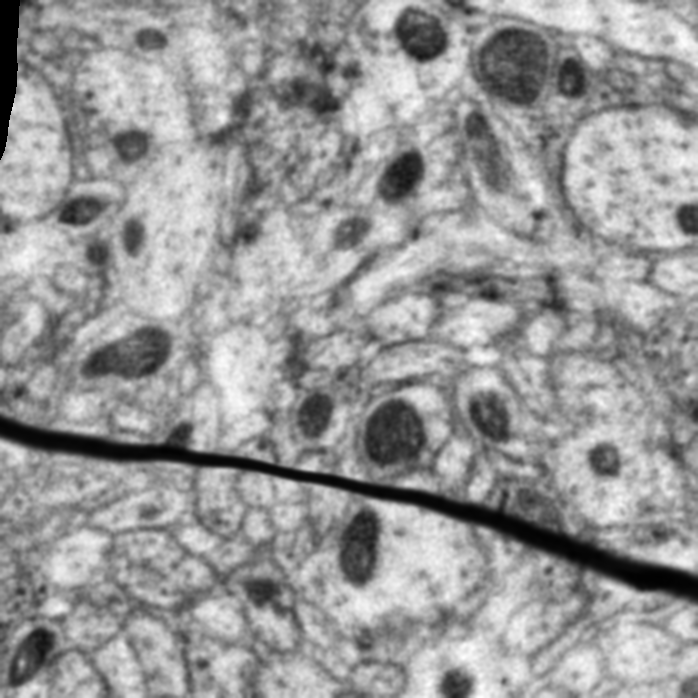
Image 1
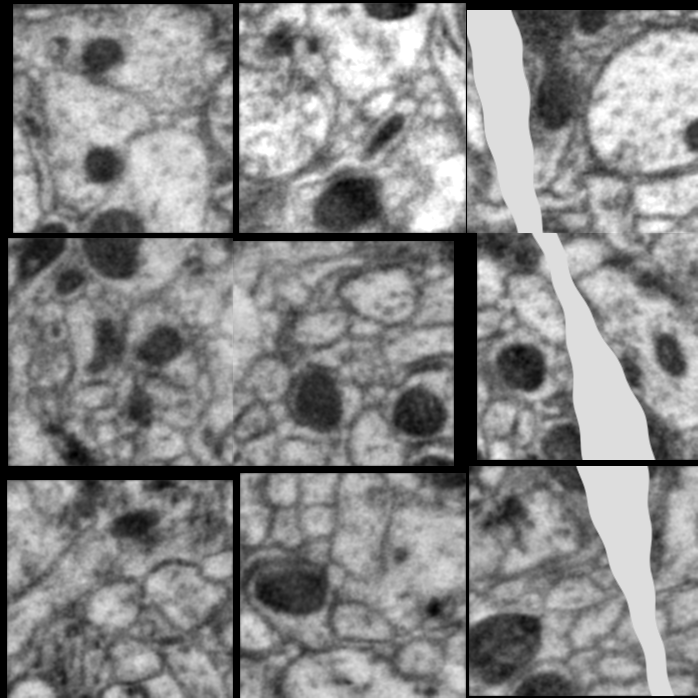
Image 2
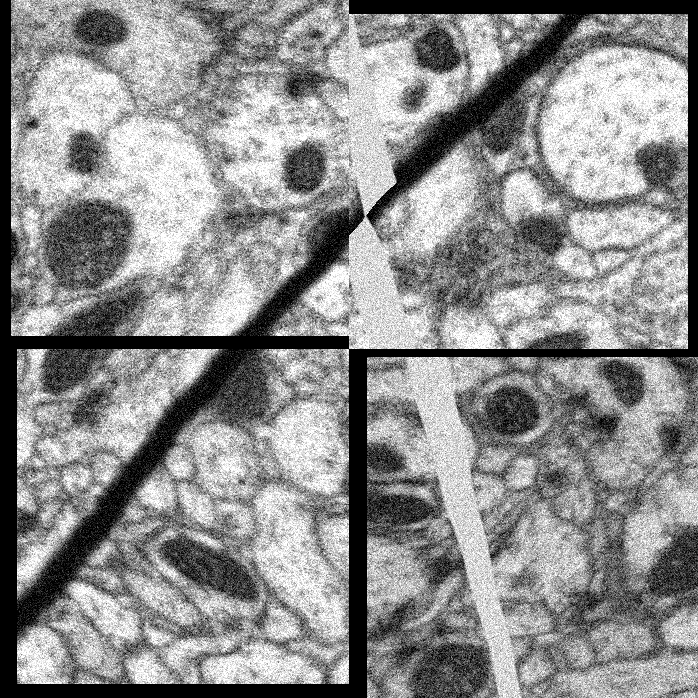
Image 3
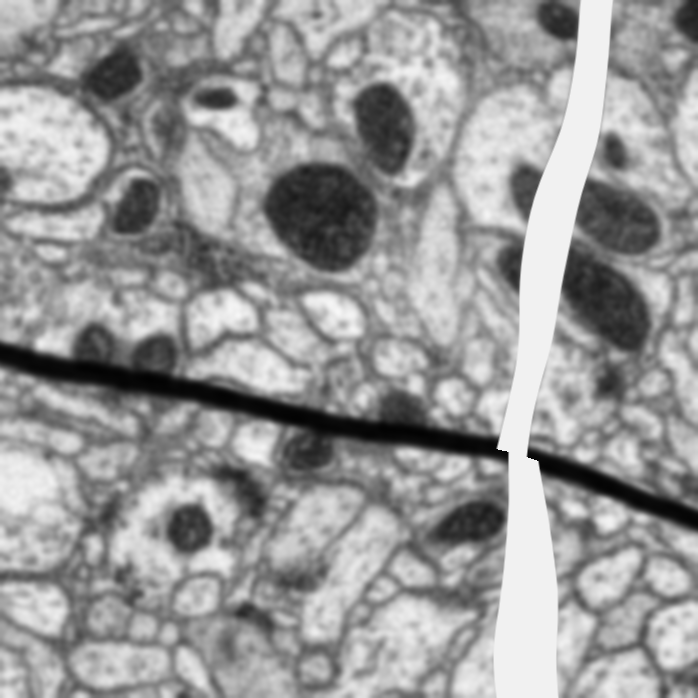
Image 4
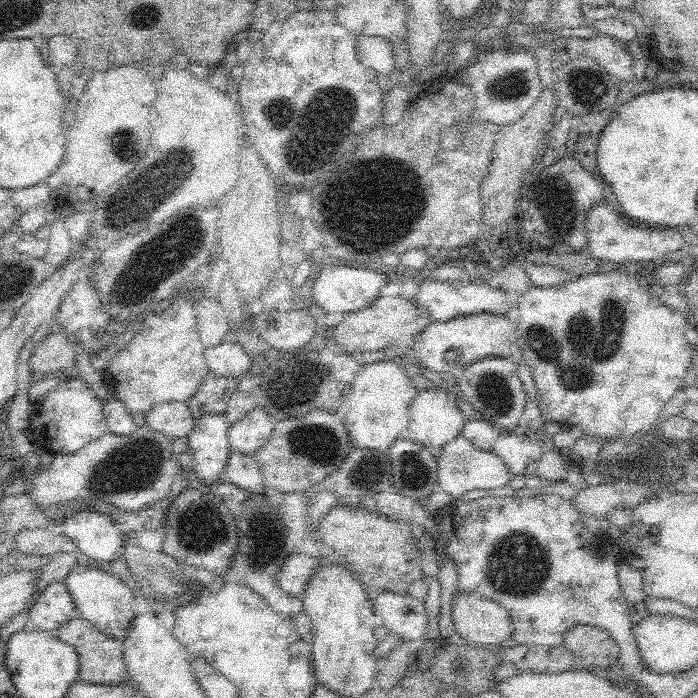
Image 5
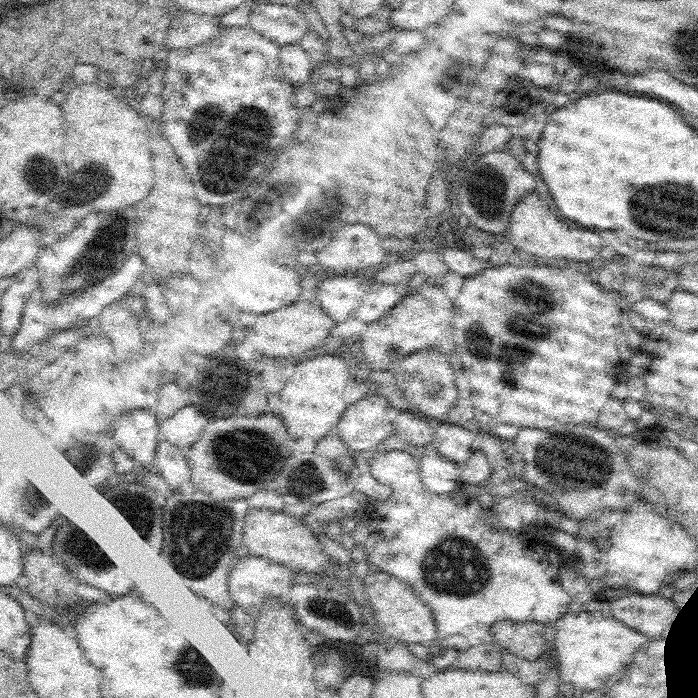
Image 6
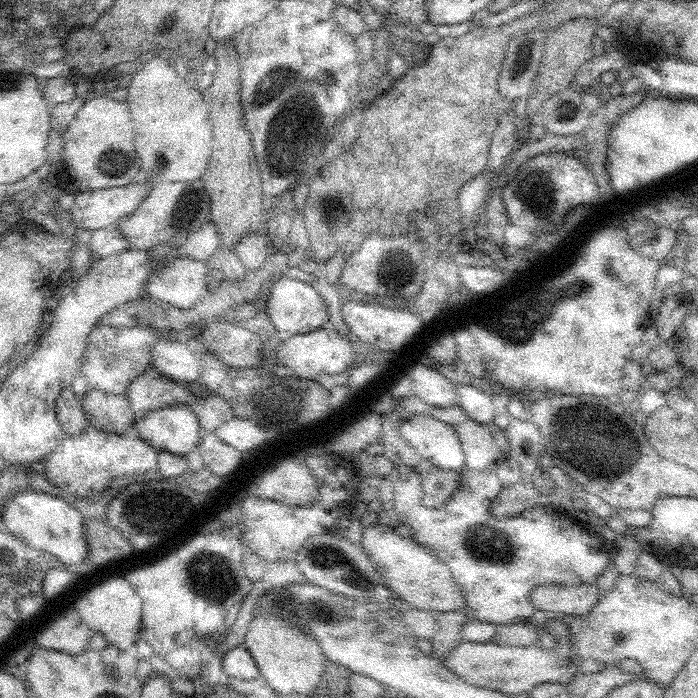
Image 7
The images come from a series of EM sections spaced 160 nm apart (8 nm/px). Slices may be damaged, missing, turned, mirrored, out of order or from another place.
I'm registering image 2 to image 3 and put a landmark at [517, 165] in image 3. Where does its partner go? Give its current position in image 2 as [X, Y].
[572, 145]

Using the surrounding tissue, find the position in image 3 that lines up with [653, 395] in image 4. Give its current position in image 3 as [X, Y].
[34, 424]

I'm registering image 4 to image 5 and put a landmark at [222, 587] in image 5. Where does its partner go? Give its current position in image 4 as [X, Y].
[458, 565]

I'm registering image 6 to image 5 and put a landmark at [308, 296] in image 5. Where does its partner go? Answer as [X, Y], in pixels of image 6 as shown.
[240, 295]

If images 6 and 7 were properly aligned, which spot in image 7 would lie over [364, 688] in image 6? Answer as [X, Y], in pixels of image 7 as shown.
[385, 650]

